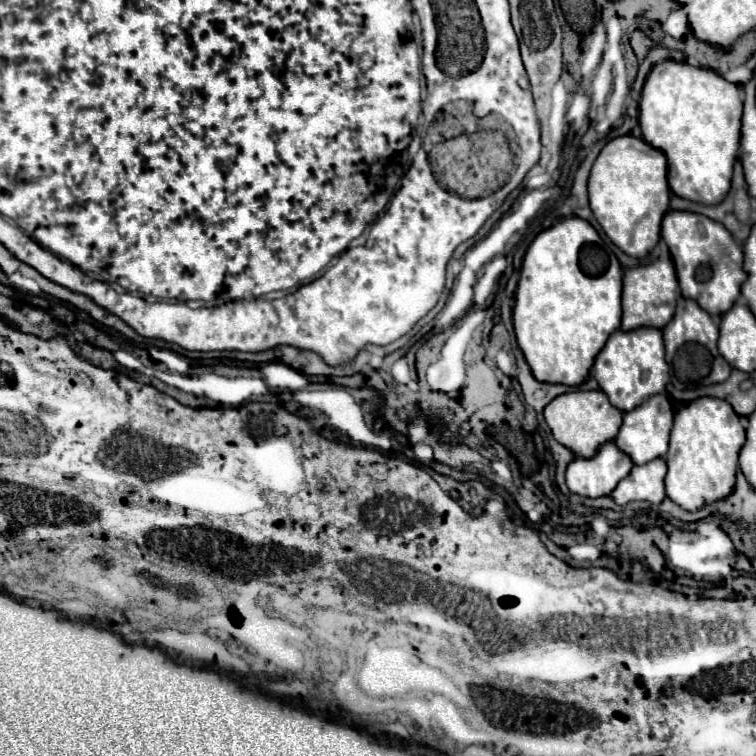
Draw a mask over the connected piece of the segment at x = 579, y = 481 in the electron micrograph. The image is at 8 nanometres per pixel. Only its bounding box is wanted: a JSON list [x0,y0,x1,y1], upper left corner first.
[567,442,633,498]

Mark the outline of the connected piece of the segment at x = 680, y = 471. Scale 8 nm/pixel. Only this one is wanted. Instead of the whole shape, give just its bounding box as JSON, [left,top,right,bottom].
[667,398,745,512]

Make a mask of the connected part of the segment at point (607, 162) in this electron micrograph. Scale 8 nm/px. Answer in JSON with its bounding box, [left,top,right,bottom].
[589,136,669,258]

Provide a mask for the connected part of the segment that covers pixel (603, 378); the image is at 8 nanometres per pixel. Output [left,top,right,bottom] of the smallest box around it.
[593,328,669,412]

